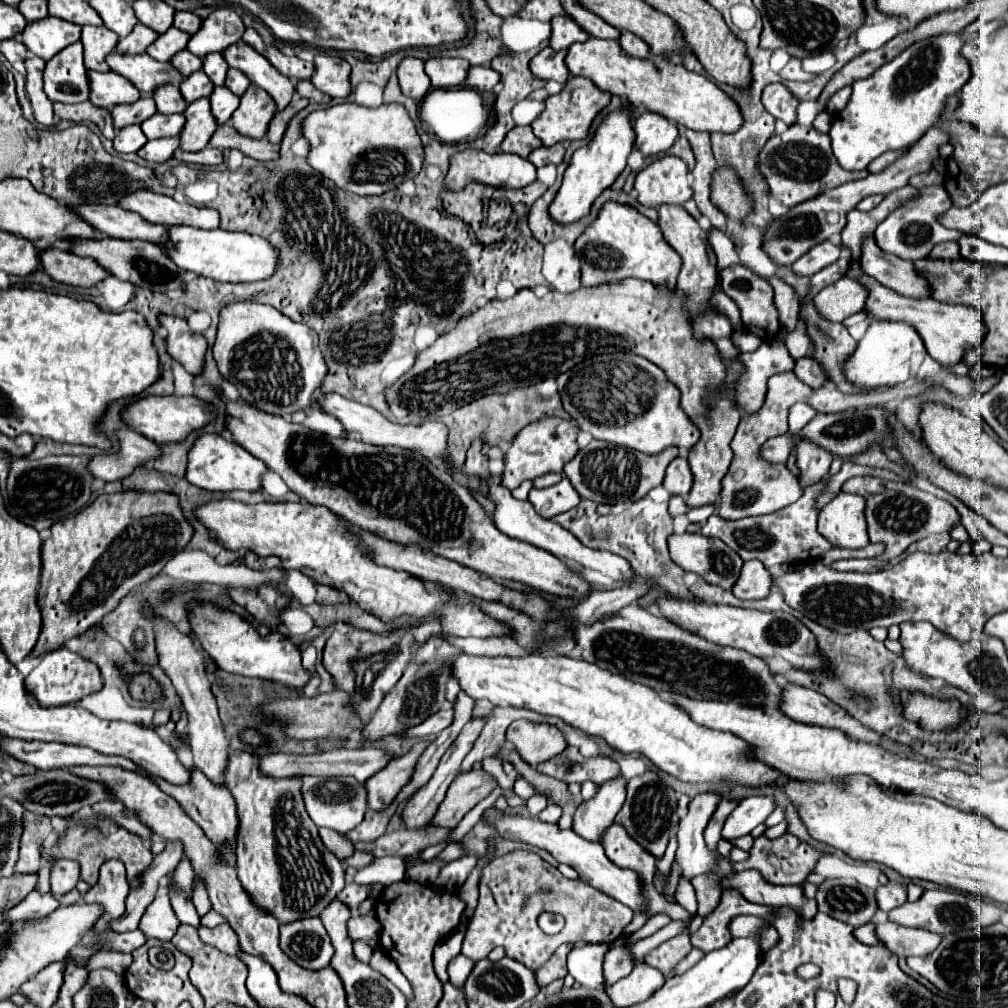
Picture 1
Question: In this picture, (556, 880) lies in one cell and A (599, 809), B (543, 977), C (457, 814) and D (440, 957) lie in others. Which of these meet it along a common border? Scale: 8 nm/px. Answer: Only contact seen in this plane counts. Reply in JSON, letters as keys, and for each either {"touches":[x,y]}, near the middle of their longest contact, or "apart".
{"A":"apart","B":{"touches":[554,953]},"C":"apart","D":{"touches":[463,940]}}

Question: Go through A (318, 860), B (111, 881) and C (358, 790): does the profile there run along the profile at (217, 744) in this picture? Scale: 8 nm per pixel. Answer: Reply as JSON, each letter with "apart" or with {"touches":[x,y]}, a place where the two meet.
{"A":{"touches":[225,766]},"B":"apart","C":"apart"}

